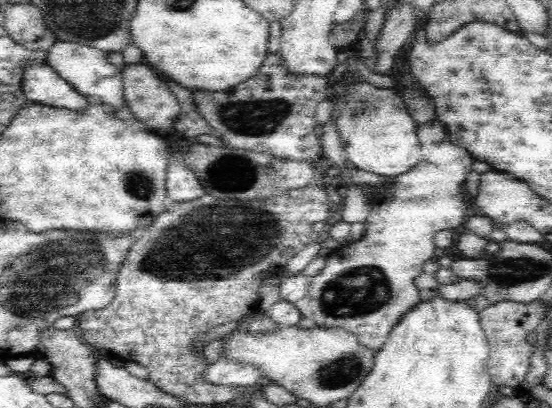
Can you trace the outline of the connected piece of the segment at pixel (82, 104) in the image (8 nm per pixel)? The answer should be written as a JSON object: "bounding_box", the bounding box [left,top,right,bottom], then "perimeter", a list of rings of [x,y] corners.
{"bounding_box":[22,61,91,111],"perimeter":[[[47,61],[27,64],[22,81],[27,103],[41,103],[72,111],[85,111],[91,104],[91,101],[80,95],[71,83],[61,78]]]}

